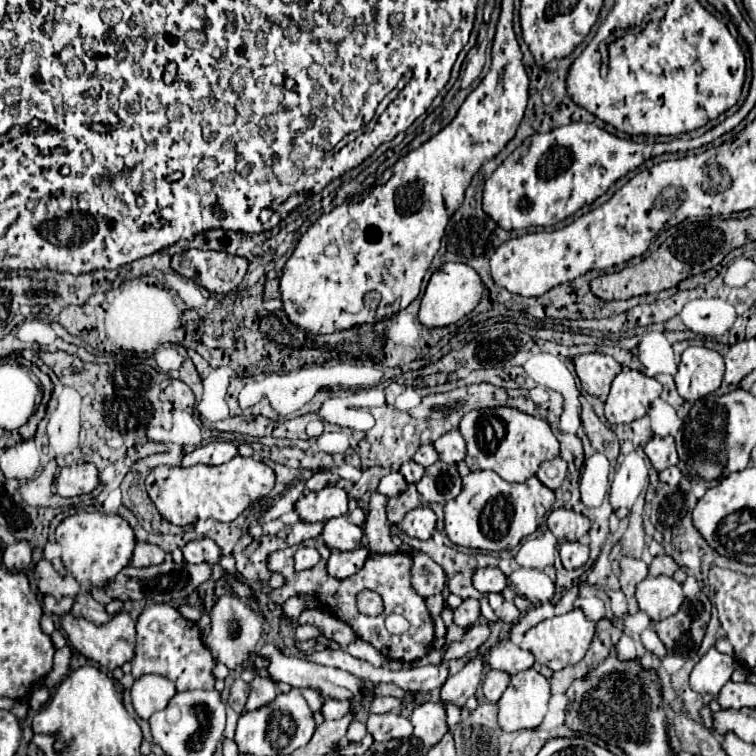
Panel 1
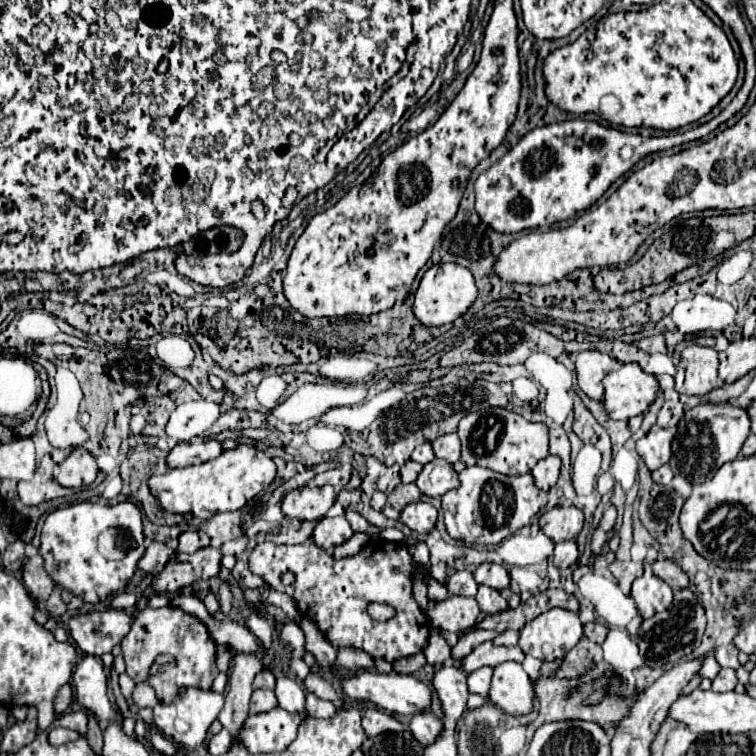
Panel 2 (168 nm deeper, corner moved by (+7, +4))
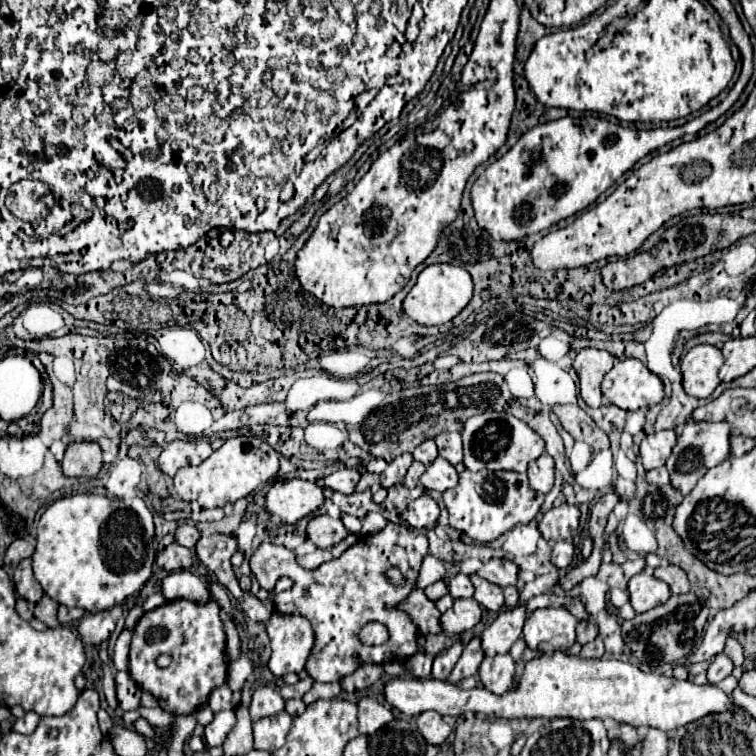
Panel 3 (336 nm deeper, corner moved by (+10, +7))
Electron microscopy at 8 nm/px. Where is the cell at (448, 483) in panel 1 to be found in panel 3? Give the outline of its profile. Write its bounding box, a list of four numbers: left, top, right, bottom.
[422,457,458,491]

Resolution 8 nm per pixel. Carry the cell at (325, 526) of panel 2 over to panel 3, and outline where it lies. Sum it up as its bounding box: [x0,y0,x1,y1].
[308,515,348,549]

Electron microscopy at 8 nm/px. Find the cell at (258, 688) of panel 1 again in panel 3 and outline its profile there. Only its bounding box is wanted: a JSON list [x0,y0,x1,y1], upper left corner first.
[250,687,284,721]

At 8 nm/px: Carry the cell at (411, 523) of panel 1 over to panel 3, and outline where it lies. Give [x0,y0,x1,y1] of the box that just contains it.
[403,493,440,529]

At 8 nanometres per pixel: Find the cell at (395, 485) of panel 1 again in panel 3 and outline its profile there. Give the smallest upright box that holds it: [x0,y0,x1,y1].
[380,453,412,489]

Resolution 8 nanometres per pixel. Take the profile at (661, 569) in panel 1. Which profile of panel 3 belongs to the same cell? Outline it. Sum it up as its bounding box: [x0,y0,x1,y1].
[654,563,690,593]

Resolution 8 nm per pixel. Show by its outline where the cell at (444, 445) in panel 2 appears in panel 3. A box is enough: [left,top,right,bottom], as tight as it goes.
[434,433,462,465]

